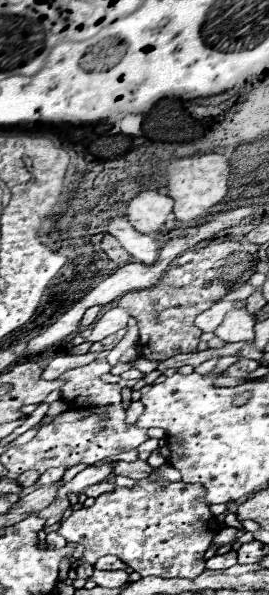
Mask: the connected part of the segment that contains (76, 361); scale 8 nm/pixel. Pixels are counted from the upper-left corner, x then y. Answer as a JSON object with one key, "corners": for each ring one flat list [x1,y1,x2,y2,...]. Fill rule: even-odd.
{"corners":[[88,352,86,355,70,355,70,353,58,353,42,371,42,379,56,379,68,369,84,367,96,359,96,353]]}

